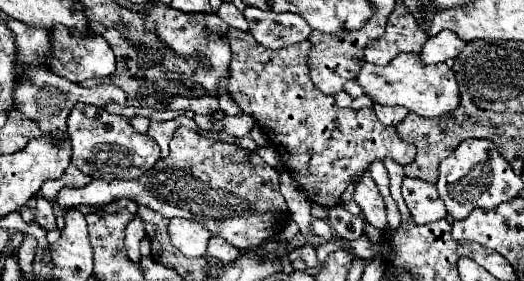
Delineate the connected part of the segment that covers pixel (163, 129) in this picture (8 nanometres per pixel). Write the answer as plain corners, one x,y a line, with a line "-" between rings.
179,115
177,119
171,119
171,121
161,121
161,123
151,121
147,135
159,143
159,147
161,147
161,157
167,157
167,155
169,155
169,141
171,141
175,129
181,127
181,125
183,125
183,127
191,127
191,129
195,129
195,131
199,129
199,127
195,125
195,121
193,121
193,119
187,119
185,115

